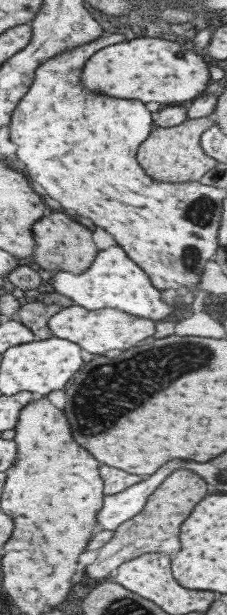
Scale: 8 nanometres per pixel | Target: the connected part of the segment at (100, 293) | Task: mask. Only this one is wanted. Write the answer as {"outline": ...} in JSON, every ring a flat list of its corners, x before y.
{"outline":[[113,245,107,249,97,250,93,262,81,274,71,274,67,271,54,271,49,279,51,289,57,294,71,299,72,303,86,310,101,310,103,308,117,308,127,314,139,318,147,318,154,322,161,321,174,310,159,297,159,290,155,289,145,274,135,263,128,259,121,247]]}

